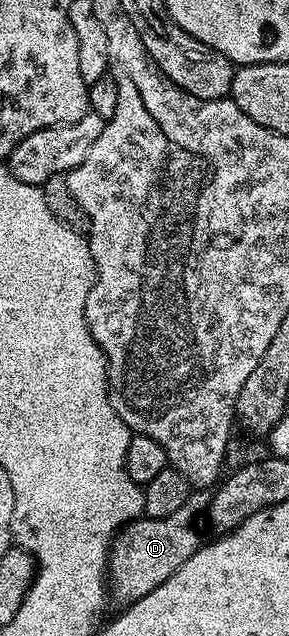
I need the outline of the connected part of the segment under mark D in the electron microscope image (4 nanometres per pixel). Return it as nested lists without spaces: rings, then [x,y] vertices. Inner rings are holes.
[[[205,490],[190,491],[187,502],[167,518],[151,520],[138,518],[132,524],[126,524],[109,549],[107,569],[107,588],[118,600],[118,605],[128,606],[133,601],[151,594],[155,586],[163,586],[191,554],[195,554],[203,543],[203,537],[197,533],[197,515],[204,513],[209,506],[210,493]]]

